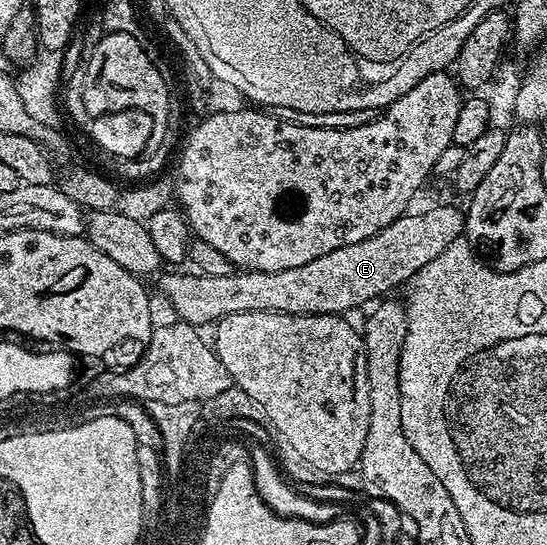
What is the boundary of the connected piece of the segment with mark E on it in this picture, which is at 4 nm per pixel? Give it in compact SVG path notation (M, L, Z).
M433 206L430 210L413 213L402 214L387 224L387 228L375 232L375 236L359 240L359 244L340 246L335 252L327 252L327 256L319 256L319 260L311 260L311 264L299 264L299 268L283 268L283 272L238 269L227 276L162 273L156 279L157 286L173 305L177 313L174 315L198 328L243 312L345 316L350 313L348 310L364 302L373 304L392 295L389 293L396 286L404 287L435 256L439 256L443 248L464 235L465 210L462 207Z

